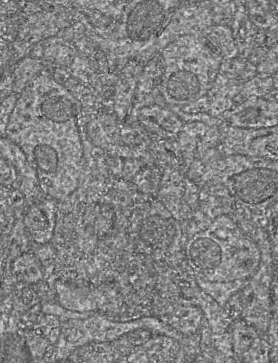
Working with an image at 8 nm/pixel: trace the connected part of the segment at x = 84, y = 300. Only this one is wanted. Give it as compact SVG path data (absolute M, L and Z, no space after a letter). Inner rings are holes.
M60 279L55 282L55 292L56 301L65 309L75 312L97 312L97 308L117 297L115 285L71 285Z

